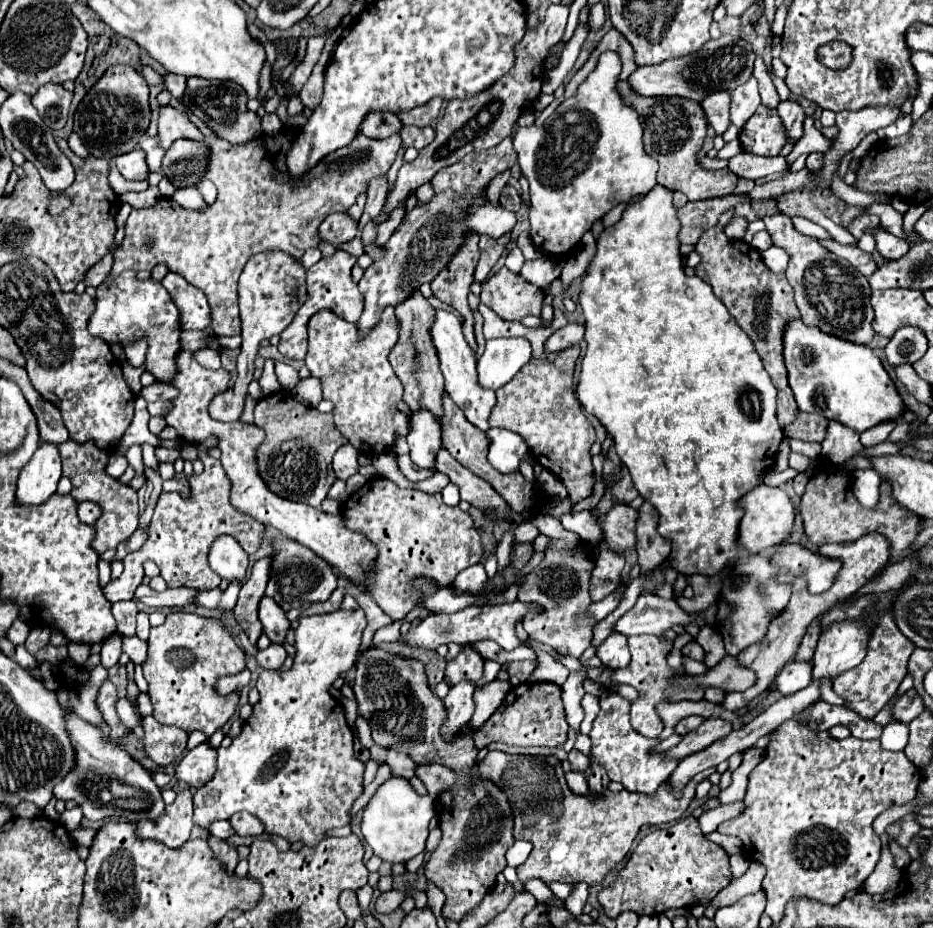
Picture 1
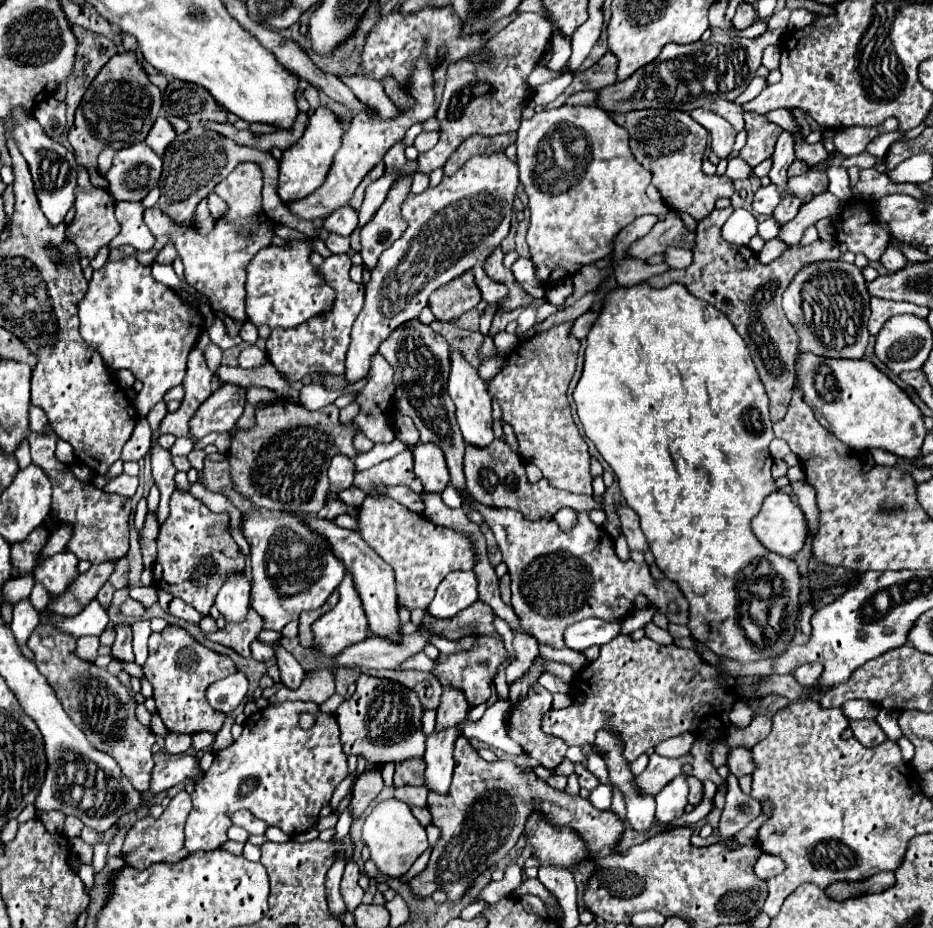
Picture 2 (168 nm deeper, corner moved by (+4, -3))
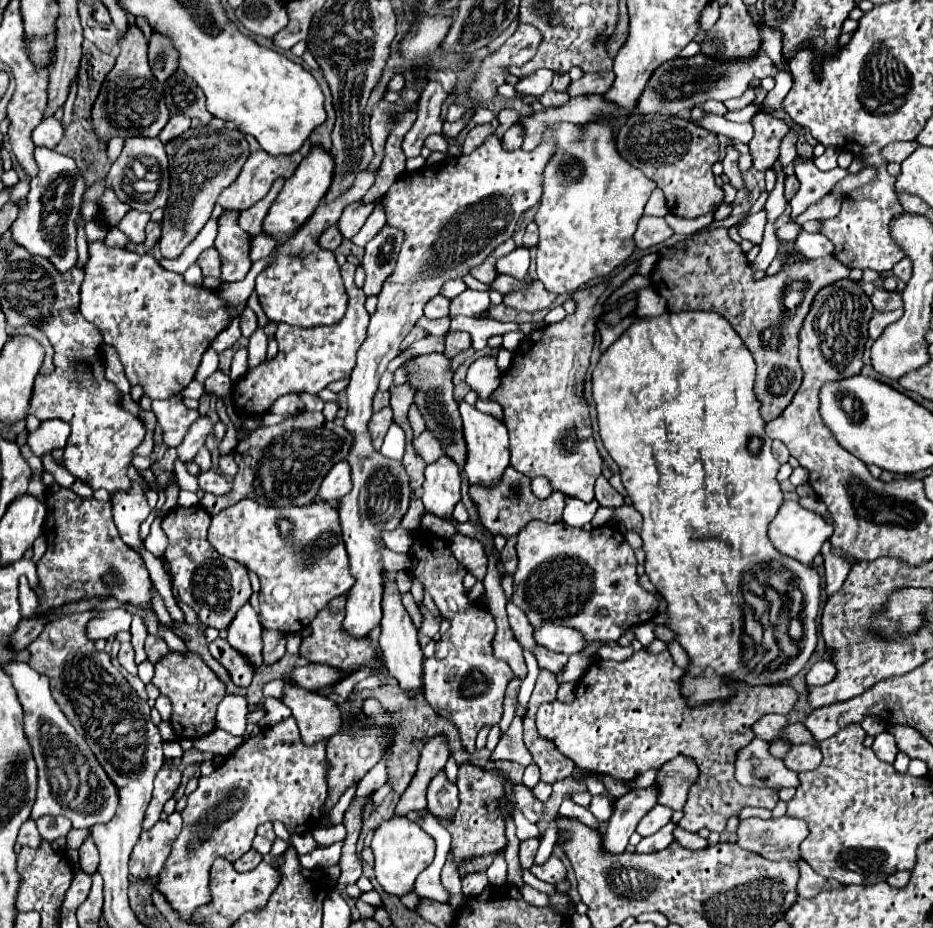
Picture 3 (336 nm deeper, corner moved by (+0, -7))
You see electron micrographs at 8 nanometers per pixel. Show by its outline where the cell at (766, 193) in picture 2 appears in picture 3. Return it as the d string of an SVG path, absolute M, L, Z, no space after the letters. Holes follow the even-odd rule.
M760 210L760 212L750 214L750 216L746 216L746 218L740 220L738 234L742 236L742 240L748 240L752 244L758 244L758 240L764 234L764 226L766 226L766 212Z

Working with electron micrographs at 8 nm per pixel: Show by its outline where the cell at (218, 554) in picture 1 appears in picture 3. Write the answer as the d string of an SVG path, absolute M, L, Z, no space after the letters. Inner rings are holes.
M244 604L228 628L228 644L256 670L262 666L262 626L250 604Z

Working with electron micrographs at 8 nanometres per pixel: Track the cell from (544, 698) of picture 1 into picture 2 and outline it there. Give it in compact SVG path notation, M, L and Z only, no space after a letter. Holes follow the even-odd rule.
M540 684L530 686L526 698L520 700L520 702L510 710L510 714L508 714L508 736L510 736L514 742L518 742L518 744L524 748L524 752L526 752L528 756L536 758L542 766L546 766L546 768L556 768L556 766L562 762L562 758L566 756L566 748L568 748L568 746L564 744L564 740L560 740L560 738L556 738L556 736L544 734L544 730L542 730L542 726L540 726L542 716L544 716L550 708L552 708L552 694L550 694L546 688L542 688Z

